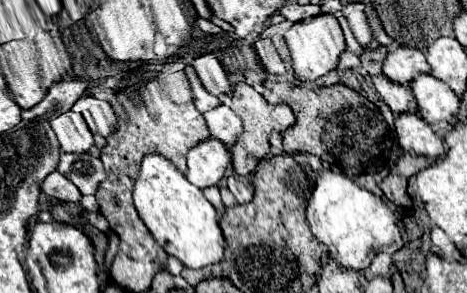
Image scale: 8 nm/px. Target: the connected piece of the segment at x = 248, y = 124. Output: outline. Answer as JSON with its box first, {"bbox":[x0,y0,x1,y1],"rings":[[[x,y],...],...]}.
{"bbox":[231,82,295,176],"rings":[[[239,82],[233,88],[231,100],[233,100],[233,104],[231,104],[233,112],[243,120],[243,134],[233,144],[233,156],[231,156],[233,158],[233,168],[239,176],[247,176],[267,156],[267,152],[269,152],[269,134],[273,130],[283,132],[283,130],[291,128],[295,124],[295,116],[293,116],[291,108],[287,104],[269,104],[255,88],[251,88],[245,82]]]}

